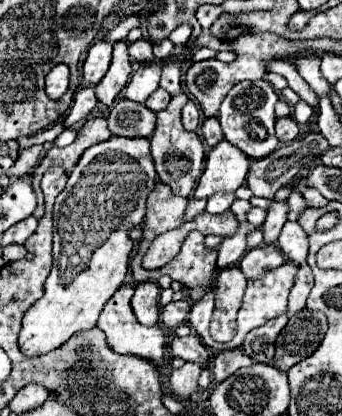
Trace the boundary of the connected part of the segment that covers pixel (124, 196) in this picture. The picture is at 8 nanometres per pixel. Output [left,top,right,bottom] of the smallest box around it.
[19,136,157,356]

